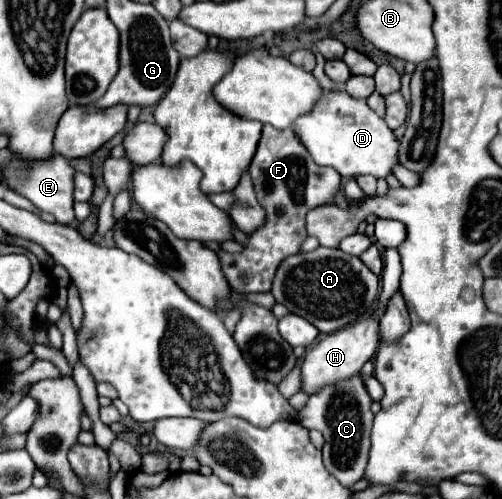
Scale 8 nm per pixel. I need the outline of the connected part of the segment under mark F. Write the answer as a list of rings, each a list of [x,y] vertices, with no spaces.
[[[264,125],[262,129],[262,139],[258,143],[256,155],[248,171],[254,181],[258,201],[266,211],[266,223],[256,233],[250,235],[250,241],[242,253],[232,255],[220,251],[218,257],[232,289],[236,289],[238,293],[266,293],[272,287],[272,279],[278,265],[286,257],[300,253],[300,245],[306,239],[304,231],[306,213],[312,207],[332,201],[332,195],[340,187],[340,175],[338,171],[332,171],[332,167],[316,165],[314,159],[304,149],[304,145],[296,139],[292,129],[276,131],[274,127],[268,125]]]

